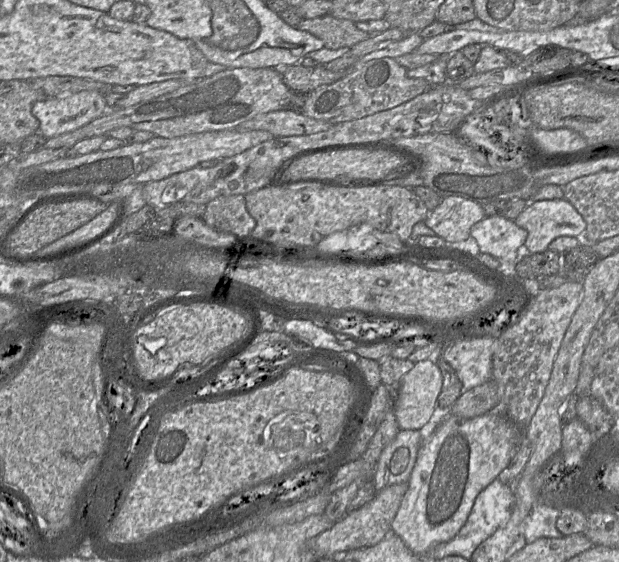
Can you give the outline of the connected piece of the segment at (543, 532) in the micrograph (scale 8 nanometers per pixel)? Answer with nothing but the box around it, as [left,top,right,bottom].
[524,498,562,543]

